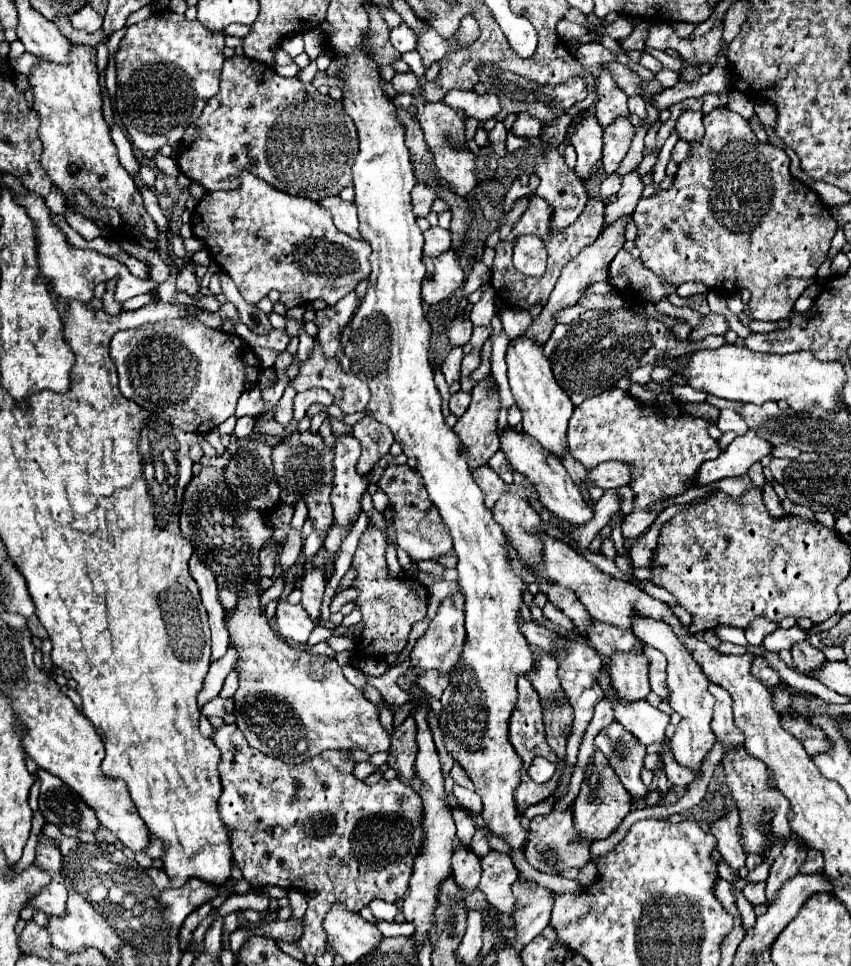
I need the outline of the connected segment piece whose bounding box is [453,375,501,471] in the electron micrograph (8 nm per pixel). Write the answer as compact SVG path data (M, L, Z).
M491 375L487 379L483 379L479 385L473 387L471 395L473 395L473 401L467 409L467 413L463 417L459 417L459 421L453 425L453 431L455 435L461 439L461 445L463 445L463 451L469 455L469 469L477 469L479 465L485 465L493 453L499 451L499 437L497 437L497 413L499 413L499 395L487 395L489 391L489 381L491 381Z

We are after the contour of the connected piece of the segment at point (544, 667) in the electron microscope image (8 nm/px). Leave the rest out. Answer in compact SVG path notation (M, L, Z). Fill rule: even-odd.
M541 653L535 669L527 675L527 679L533 683L533 687L541 699L565 697L565 693L559 685L559 679L557 679L557 659L549 653Z

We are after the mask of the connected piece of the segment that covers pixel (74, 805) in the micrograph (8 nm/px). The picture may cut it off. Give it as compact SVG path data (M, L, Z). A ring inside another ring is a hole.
M39 769L35 775L41 781L39 811L49 823L57 825L67 837L77 837L81 831L97 831L101 823L95 817L95 811L87 807L85 801L71 791L71 787L43 769Z

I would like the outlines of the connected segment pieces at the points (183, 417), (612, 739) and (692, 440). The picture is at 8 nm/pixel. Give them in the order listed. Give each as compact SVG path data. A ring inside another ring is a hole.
M187 319L147 323L137 329L117 331L111 341L111 359L117 367L119 389L125 399L135 401L151 413L167 415L173 427L189 433L207 433L229 419L235 413L241 393L251 391L259 383L263 371L253 347L249 347L241 337L209 329L203 323L191 323Z
M615 721L595 737L595 745L607 757L609 765L615 769L623 787L633 797L643 797L649 793L649 789L639 779L645 757L643 743L637 743L637 739L633 739L633 735L629 735L629 731L625 731Z
M607 389L601 395L591 397L591 399L583 401L579 407L575 407L573 417L569 421L569 429L567 429L567 445L569 445L571 455L579 463L583 463L585 469L593 469L603 461L631 463L631 467L633 467L633 471L631 471L633 485L631 487L637 493L635 509L651 509L651 507L655 507L655 503L687 491L697 469L701 467L701 463L707 459L715 459L721 453L717 441L709 437L707 429L709 429L709 423L705 419L691 417L685 413L679 413L679 417L675 417L669 413L669 409L659 407L659 405L645 409L627 391Z

